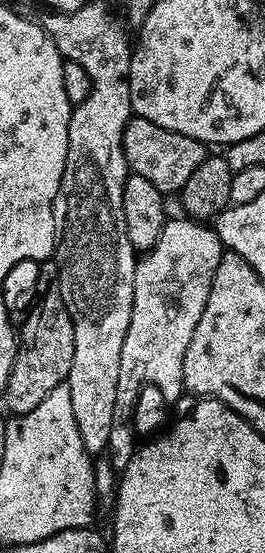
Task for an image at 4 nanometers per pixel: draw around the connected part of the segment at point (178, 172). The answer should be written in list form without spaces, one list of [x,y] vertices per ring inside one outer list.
[[[133,117],[124,130],[124,156],[133,171],[146,178],[160,193],[168,196],[179,193],[186,180],[207,161],[207,145],[190,136],[182,136],[182,132],[170,132],[158,124],[145,118]]]

